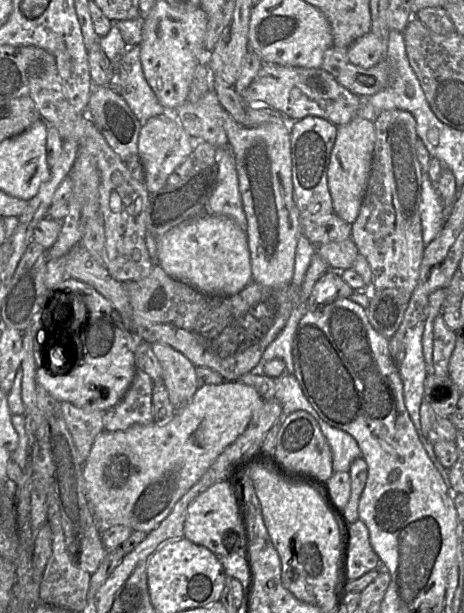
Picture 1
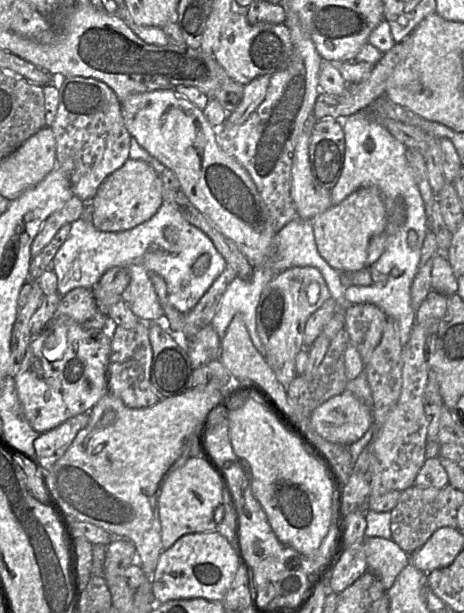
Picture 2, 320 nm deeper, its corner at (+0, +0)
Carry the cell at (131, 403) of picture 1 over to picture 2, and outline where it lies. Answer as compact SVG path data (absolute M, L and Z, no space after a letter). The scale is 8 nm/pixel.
M139 322L134 328L111 327L111 354L108 366L108 391L129 408L147 408L160 401L150 382L152 346L148 324Z

